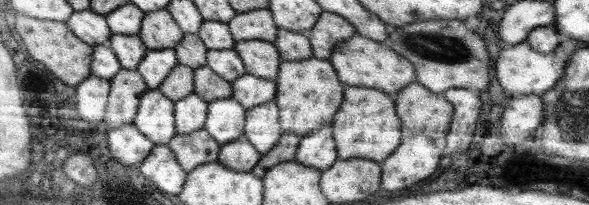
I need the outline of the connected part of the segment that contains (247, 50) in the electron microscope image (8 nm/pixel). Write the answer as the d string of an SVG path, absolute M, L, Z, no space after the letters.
M243 40L236 42L233 49L243 60L246 73L276 81L282 57L275 43L268 40Z

